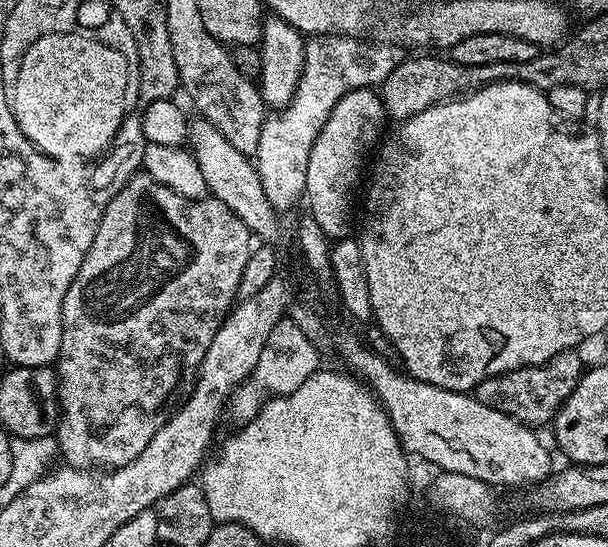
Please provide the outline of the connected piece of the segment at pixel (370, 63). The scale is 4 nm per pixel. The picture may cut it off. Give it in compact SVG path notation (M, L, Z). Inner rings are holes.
M333 33L331 35L317 35L309 38L305 45L305 63L301 79L294 89L293 97L288 104L269 114L262 125L262 137L258 137L258 149L254 156L254 166L258 177L262 181L262 190L266 193L266 201L278 213L288 211L296 202L305 198L307 161L318 133L330 117L331 110L337 105L340 98L345 97L352 90L363 87L375 88L383 84L384 79L402 61L401 48L388 43L364 43L363 38L353 37L347 33Z

